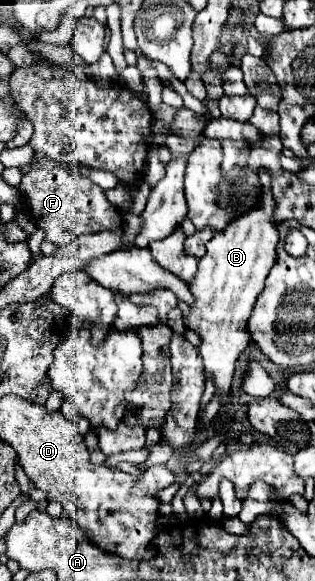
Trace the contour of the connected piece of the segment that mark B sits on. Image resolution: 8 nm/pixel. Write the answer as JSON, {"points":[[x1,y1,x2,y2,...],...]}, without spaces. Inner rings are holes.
{"points":[[259,168,257,176,261,182,259,204,235,216,225,226,225,230,215,232,213,238,205,244,207,254,199,258,199,270,191,282,195,306,189,314,183,316,185,326,195,330,203,338,199,352,205,362,205,374,213,376,217,392,225,396,231,390,235,362,251,340,243,330,247,328,247,320,257,296,265,288,265,278,277,260,275,246,279,240,279,232,273,218,275,200,271,194,271,174,267,168]]}

